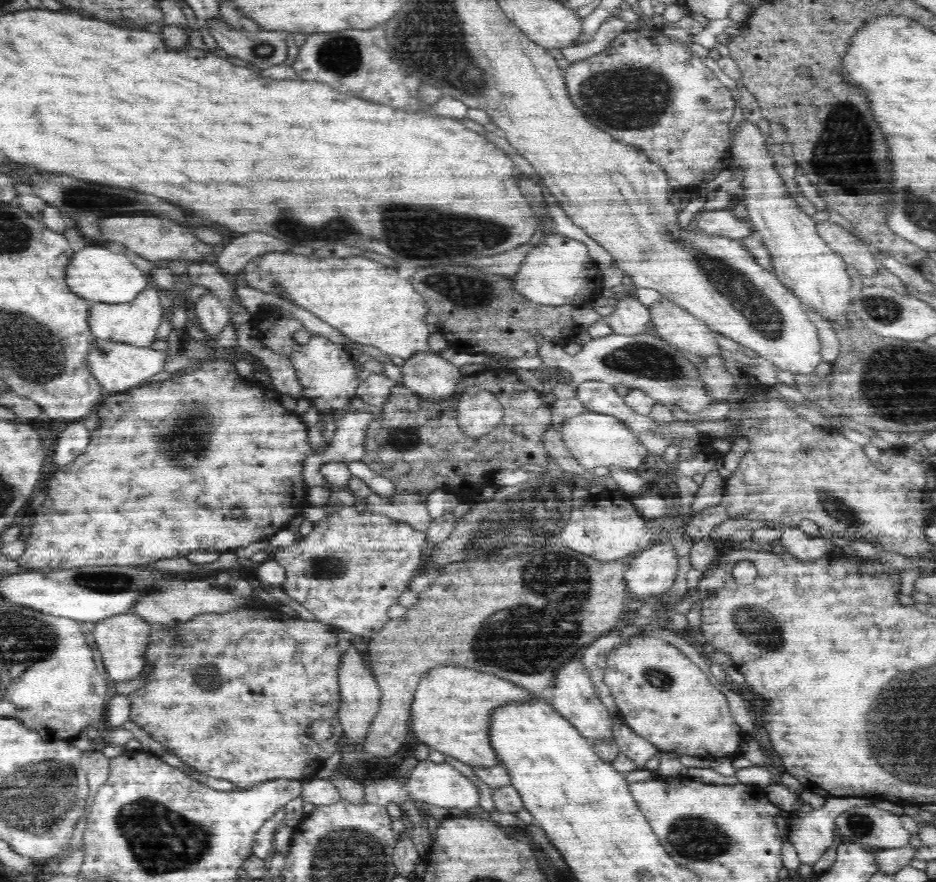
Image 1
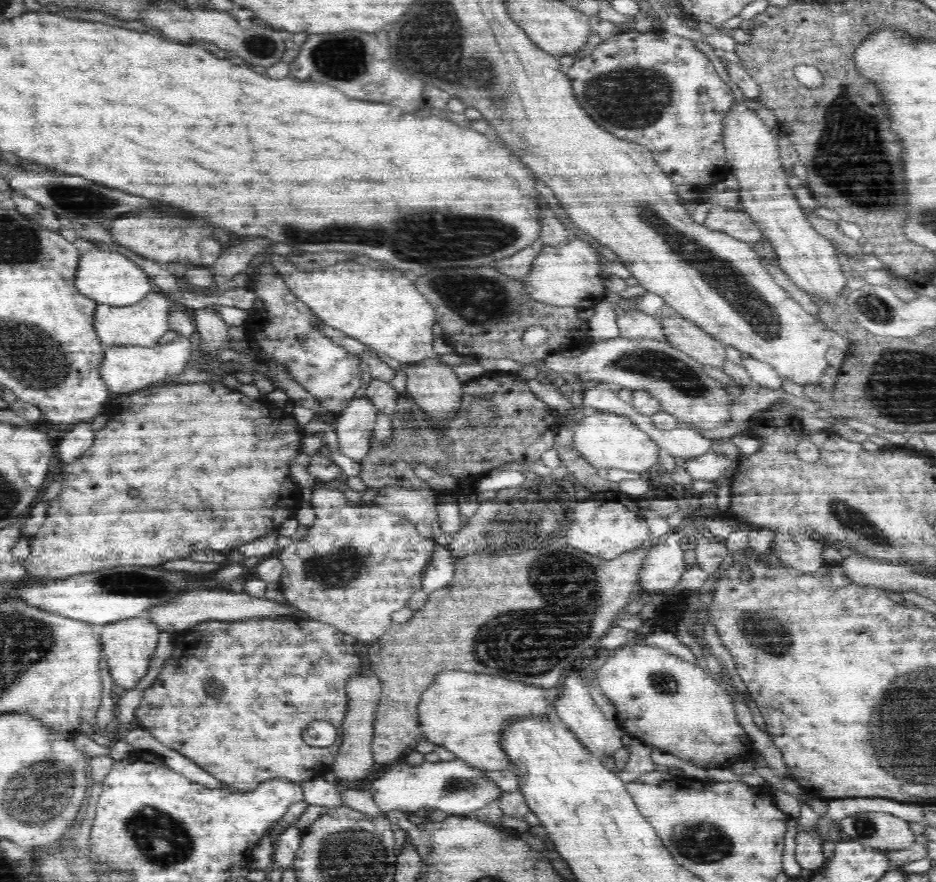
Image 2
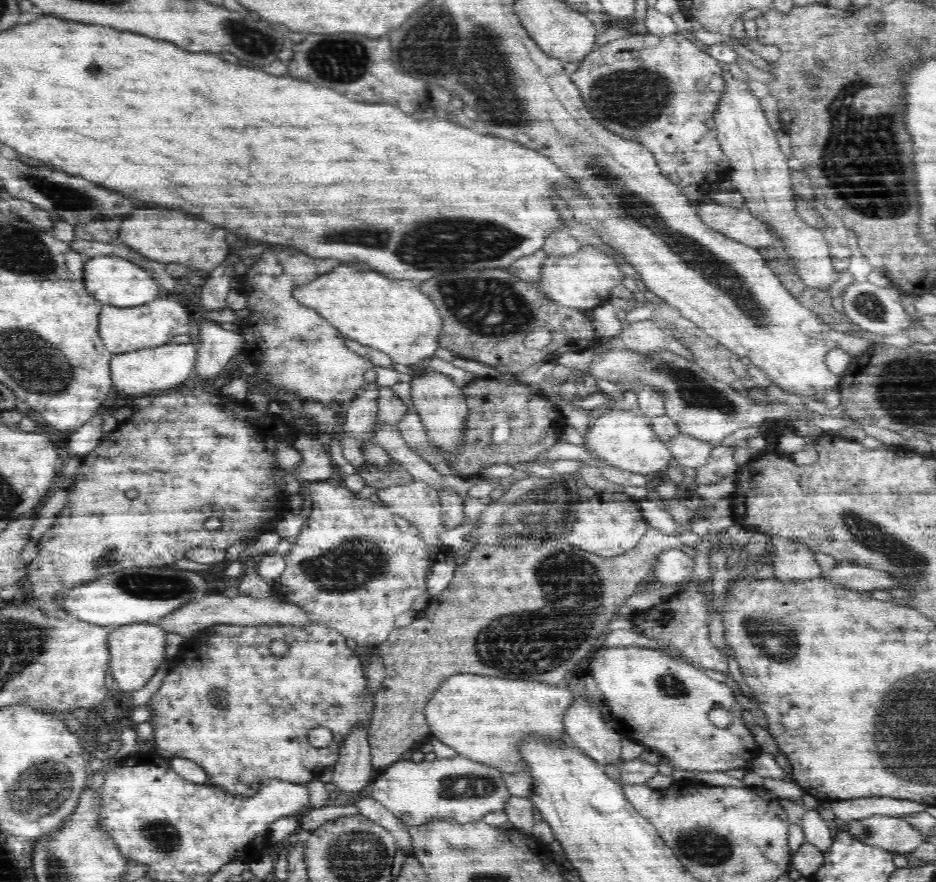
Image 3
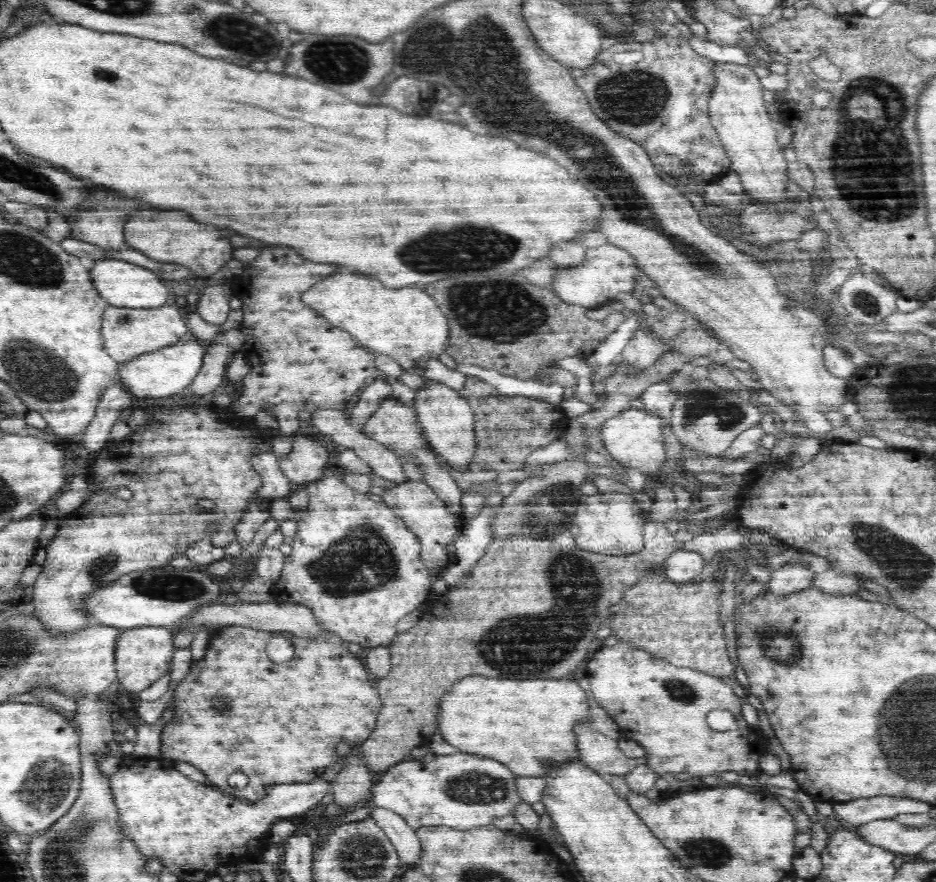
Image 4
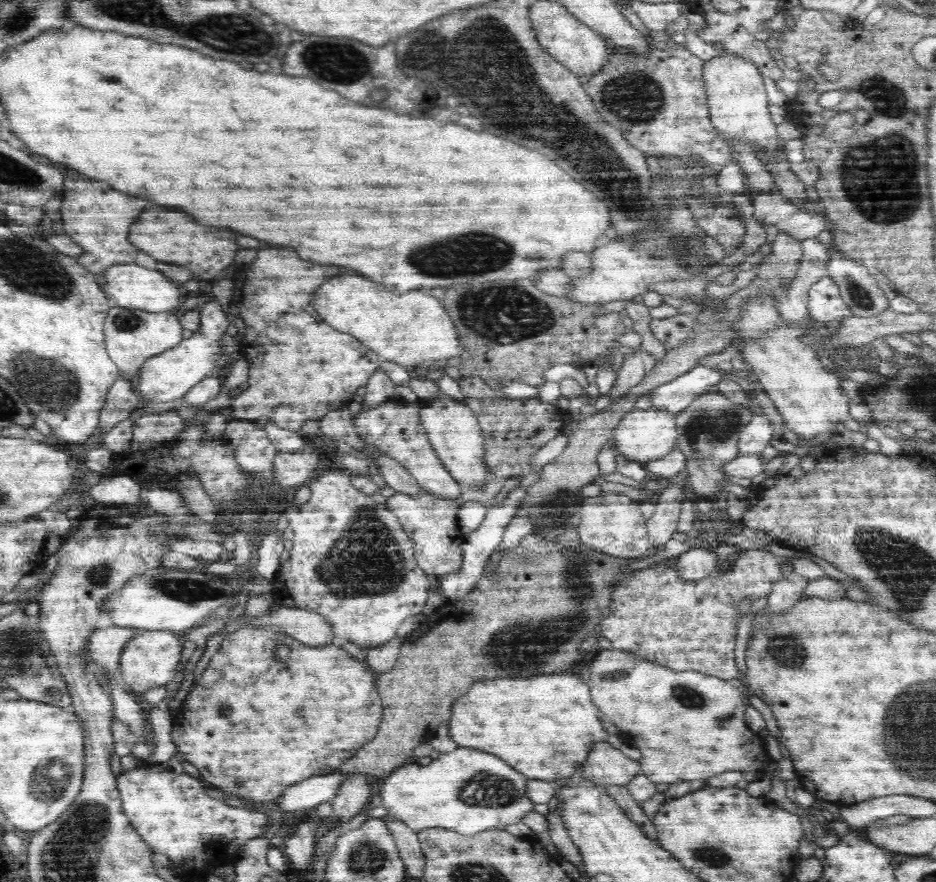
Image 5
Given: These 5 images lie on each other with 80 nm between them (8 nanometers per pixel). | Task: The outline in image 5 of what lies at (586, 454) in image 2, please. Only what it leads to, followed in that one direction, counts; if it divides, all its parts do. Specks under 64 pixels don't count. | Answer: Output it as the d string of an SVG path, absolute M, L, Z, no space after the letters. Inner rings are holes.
M634 408L630 414L625 414L618 422L618 428L614 431L614 440L618 446L618 452L632 458L645 467L651 464L654 460L660 460L667 454L674 446L677 446L678 431L676 431L676 415L662 410L652 409L640 410Z

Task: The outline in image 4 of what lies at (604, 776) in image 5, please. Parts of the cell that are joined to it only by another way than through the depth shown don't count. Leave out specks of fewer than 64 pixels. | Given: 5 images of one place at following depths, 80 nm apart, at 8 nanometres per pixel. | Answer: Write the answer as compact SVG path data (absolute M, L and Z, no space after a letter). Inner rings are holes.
M580 730L578 734L578 748L581 759L589 768L596 769L607 776L625 777L632 768L646 764L645 756L628 758L618 744L596 730Z

